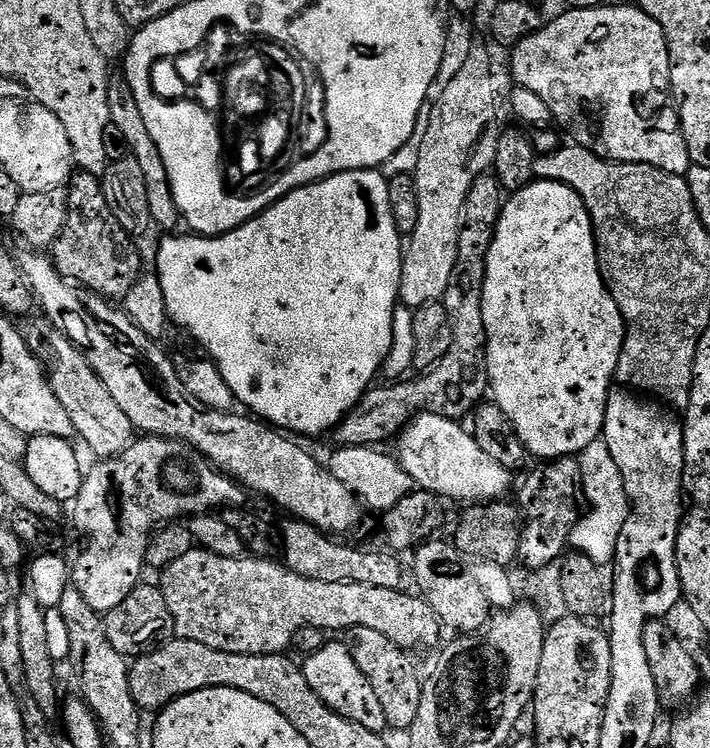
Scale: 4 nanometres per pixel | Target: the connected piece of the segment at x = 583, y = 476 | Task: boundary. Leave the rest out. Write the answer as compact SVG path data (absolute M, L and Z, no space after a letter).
M601 438L590 442L590 446L586 446L578 454L578 461L583 508L572 528L568 544L600 566L603 565L603 560L611 561L616 555L616 547L628 513L628 499L622 474L618 474L618 465L610 455L610 443L607 439Z

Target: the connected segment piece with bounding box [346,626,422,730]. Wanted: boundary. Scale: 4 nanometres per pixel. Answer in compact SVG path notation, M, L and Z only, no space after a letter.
M367 626L348 628L346 643L350 650L350 658L358 662L358 670L366 674L366 682L374 686L374 694L378 694L378 702L386 714L389 729L411 728L414 718L418 718L418 706L422 702L422 676L416 673L416 664L409 653L399 648L386 634L378 634L378 630L370 630Z

